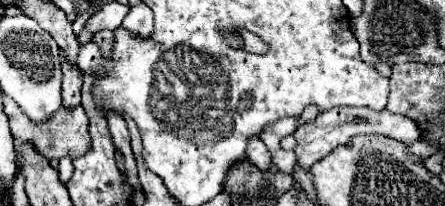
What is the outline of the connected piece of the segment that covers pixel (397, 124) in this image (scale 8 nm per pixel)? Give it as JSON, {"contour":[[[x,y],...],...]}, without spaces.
{"contour":[[[336,107],[332,111],[324,111],[320,113],[312,123],[298,127],[294,137],[298,141],[296,145],[296,155],[298,155],[298,163],[304,167],[312,167],[316,161],[324,159],[328,155],[328,151],[332,151],[336,145],[346,143],[350,137],[360,135],[360,133],[378,133],[378,135],[388,135],[392,139],[404,141],[404,143],[414,143],[420,139],[420,129],[418,125],[406,117],[406,115],[394,115],[390,111],[368,111],[368,107]]]}

